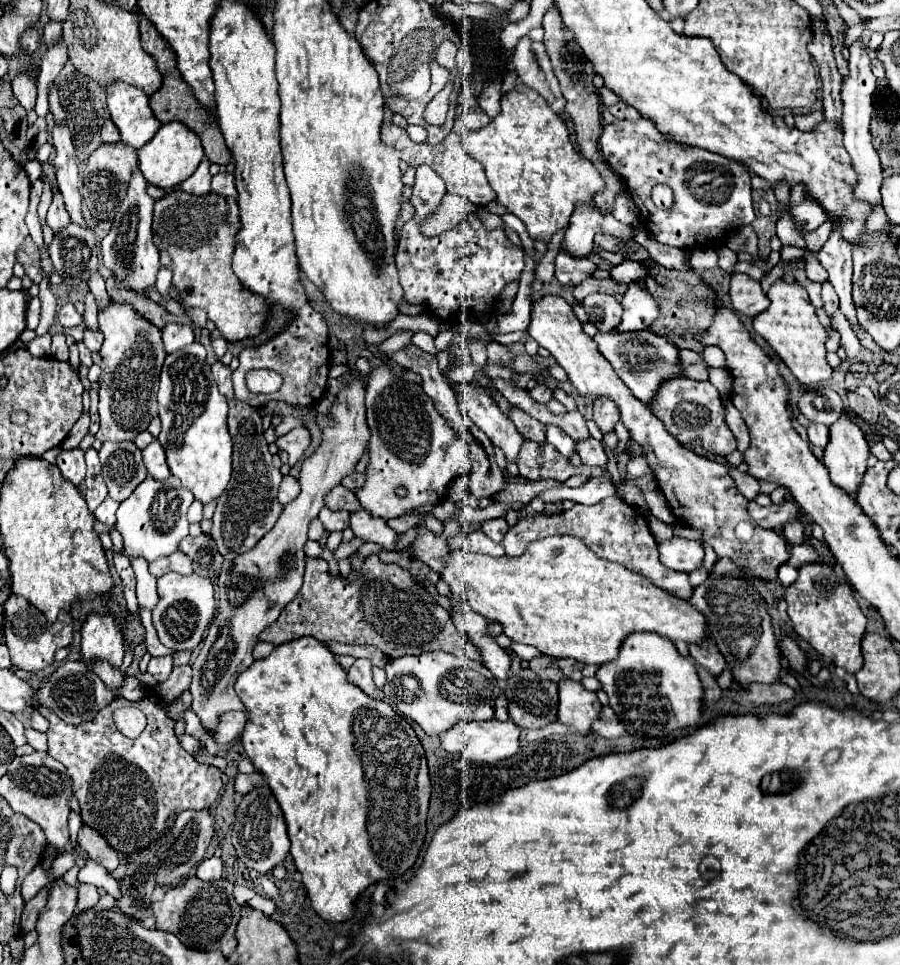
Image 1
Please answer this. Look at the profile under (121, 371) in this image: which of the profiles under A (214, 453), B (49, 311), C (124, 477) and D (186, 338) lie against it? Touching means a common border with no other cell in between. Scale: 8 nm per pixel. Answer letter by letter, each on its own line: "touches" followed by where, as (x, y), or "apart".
A: touches (158, 386)
B: apart
C: touches (118, 442)
D: touches (162, 343)

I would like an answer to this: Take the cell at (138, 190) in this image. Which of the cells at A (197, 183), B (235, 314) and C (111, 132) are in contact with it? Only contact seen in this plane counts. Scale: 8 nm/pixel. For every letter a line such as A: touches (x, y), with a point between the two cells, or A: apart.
A: apart
B: touches (151, 234)
C: apart

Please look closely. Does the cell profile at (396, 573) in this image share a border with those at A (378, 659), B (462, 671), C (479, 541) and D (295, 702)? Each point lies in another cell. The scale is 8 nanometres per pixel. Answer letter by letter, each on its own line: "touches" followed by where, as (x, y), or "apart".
A: touches (361, 645)
B: touches (437, 650)
C: apart
D: touches (304, 636)

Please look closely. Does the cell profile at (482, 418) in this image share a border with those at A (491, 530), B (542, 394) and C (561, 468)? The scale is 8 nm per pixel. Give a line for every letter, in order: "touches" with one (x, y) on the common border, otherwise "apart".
A: apart
B: apart
C: touches (520, 451)

